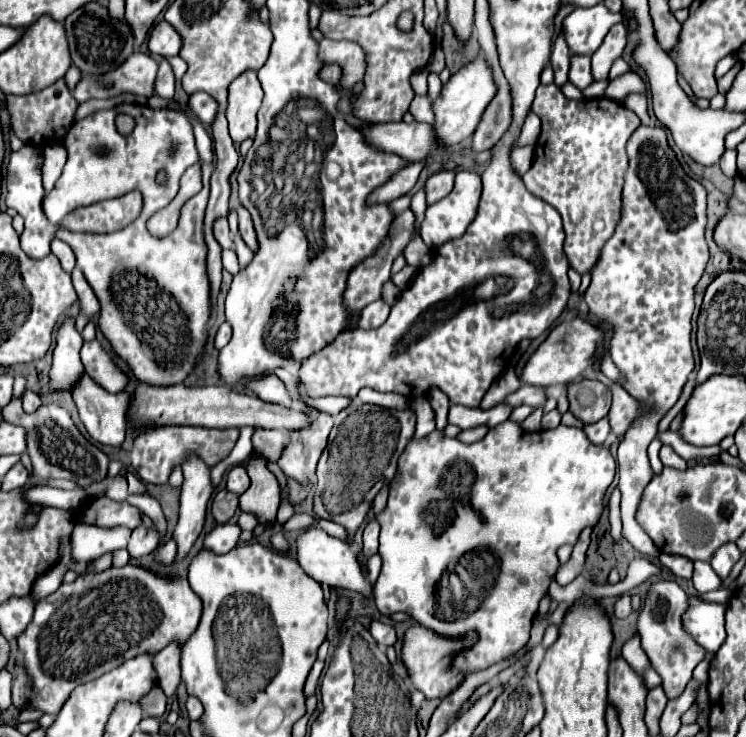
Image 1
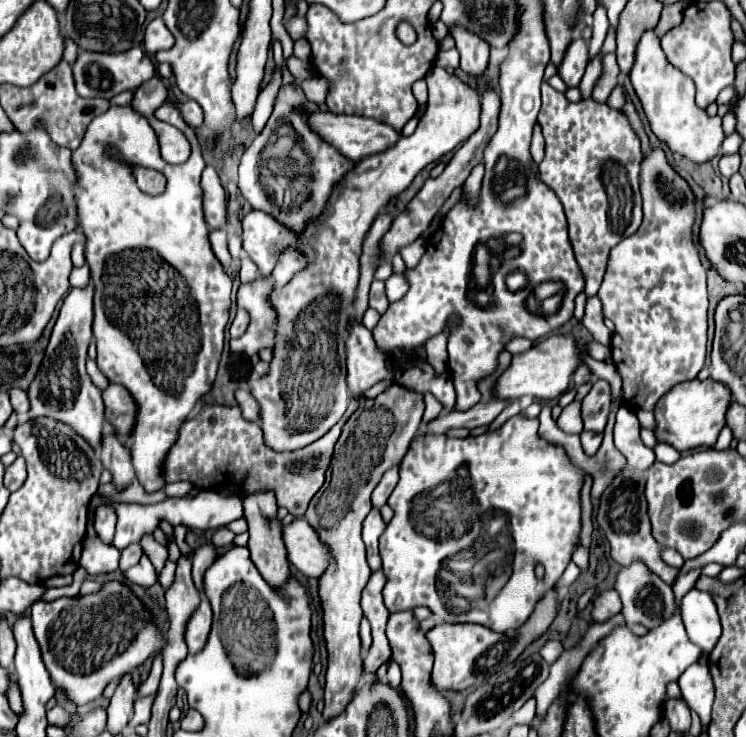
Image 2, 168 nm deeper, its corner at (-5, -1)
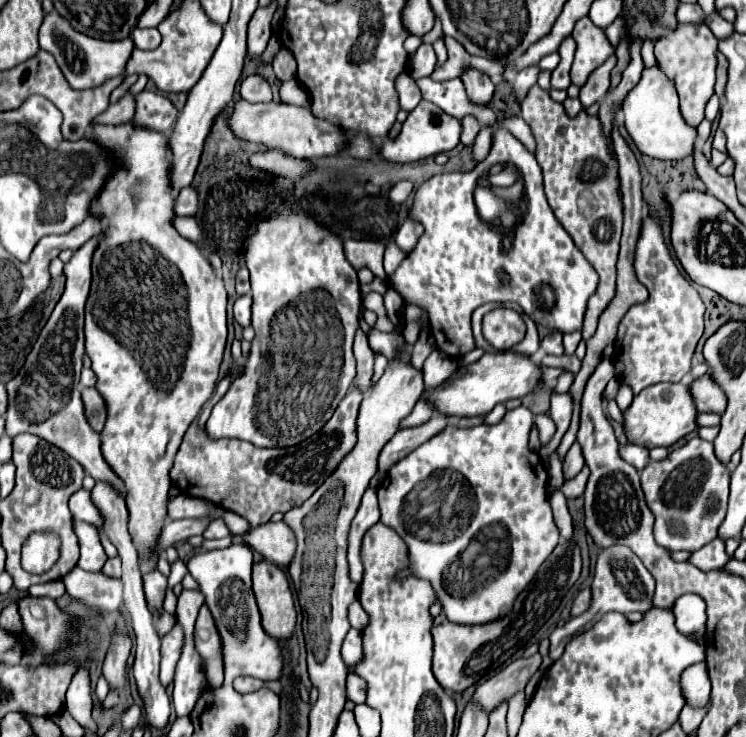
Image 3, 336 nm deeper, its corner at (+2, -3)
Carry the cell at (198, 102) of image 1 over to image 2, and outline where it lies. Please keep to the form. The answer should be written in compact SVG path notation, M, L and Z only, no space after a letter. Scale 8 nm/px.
M194 100L182 102L180 114L182 114L182 118L188 122L188 126L192 126L192 128L198 128L198 126L204 124L204 112L202 112L200 104L194 102Z

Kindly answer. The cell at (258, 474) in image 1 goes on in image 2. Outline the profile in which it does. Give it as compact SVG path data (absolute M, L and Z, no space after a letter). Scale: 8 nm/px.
M272 490L246 494L246 498L242 496L242 506L244 506L244 518L250 528L248 530L250 532L248 550L252 554L252 562L256 564L260 574L270 580L272 586L280 586L280 582L284 582L290 576L290 566L288 566L288 558L286 558L286 546L282 540L282 524L276 520L276 516L278 516L276 496Z

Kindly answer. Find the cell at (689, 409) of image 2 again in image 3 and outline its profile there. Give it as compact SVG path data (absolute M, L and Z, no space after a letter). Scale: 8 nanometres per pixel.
M661 382L661 384L647 386L643 392L639 392L633 398L631 406L623 412L623 430L631 444L637 444L649 450L657 446L667 448L675 444L679 438L683 438L685 434L697 430L695 416L697 416L697 408L691 398L689 386L683 382L677 382L677 384Z

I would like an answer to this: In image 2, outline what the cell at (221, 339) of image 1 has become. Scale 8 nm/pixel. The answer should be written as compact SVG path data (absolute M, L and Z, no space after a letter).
M238 310L236 318L234 318L232 326L230 326L230 338L238 338L238 336L242 336L244 330L246 330L246 326L248 326L248 322L250 322L248 314L246 314L244 310Z

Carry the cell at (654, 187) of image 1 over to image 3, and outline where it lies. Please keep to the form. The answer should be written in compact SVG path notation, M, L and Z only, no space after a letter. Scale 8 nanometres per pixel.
M651 216L643 220L635 250L635 272L639 282L649 290L649 298L623 316L611 360L615 376L627 382L633 394L639 394L643 388L657 382L679 382L691 370L691 356L703 334L705 304L695 288L679 274L663 240L661 226Z

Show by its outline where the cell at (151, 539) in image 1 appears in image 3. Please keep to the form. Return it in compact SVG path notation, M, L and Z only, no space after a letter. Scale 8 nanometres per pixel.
M119 556L117 558L109 558L105 562L105 568L101 568L101 572L105 576L109 576L109 578L119 578L121 576L121 560L119 560Z

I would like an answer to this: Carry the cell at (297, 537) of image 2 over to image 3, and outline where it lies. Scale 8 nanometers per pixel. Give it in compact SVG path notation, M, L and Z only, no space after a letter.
M265 522L261 526L249 528L245 534L239 534L241 542L257 550L265 560L287 568L291 556L295 554L295 536L289 532L283 522Z

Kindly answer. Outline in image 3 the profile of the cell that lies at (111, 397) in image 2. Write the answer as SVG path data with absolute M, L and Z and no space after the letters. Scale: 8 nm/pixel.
M83 388L81 396L83 396L83 406L85 406L85 416L87 416L89 426L95 432L101 432L103 424L105 424L105 404L103 404L103 398L99 396L99 392L95 388Z

